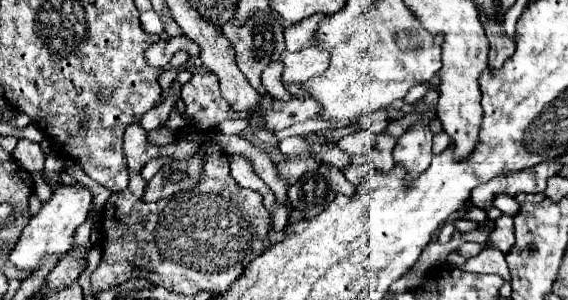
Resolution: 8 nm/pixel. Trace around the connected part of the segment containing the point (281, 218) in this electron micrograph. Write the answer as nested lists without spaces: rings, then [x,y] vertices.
[[[276,204],[276,210],[274,210],[274,214],[272,214],[272,226],[278,228],[278,230],[282,230],[282,228],[288,224],[288,214],[290,214],[288,208]]]

